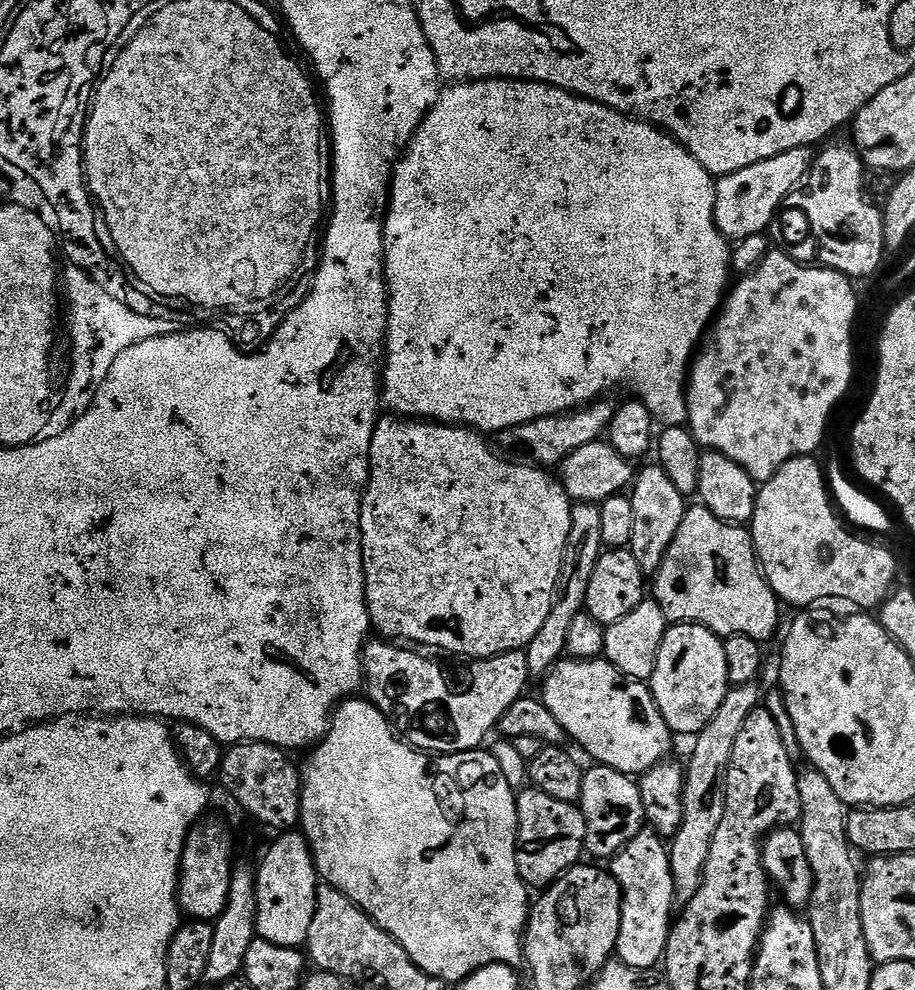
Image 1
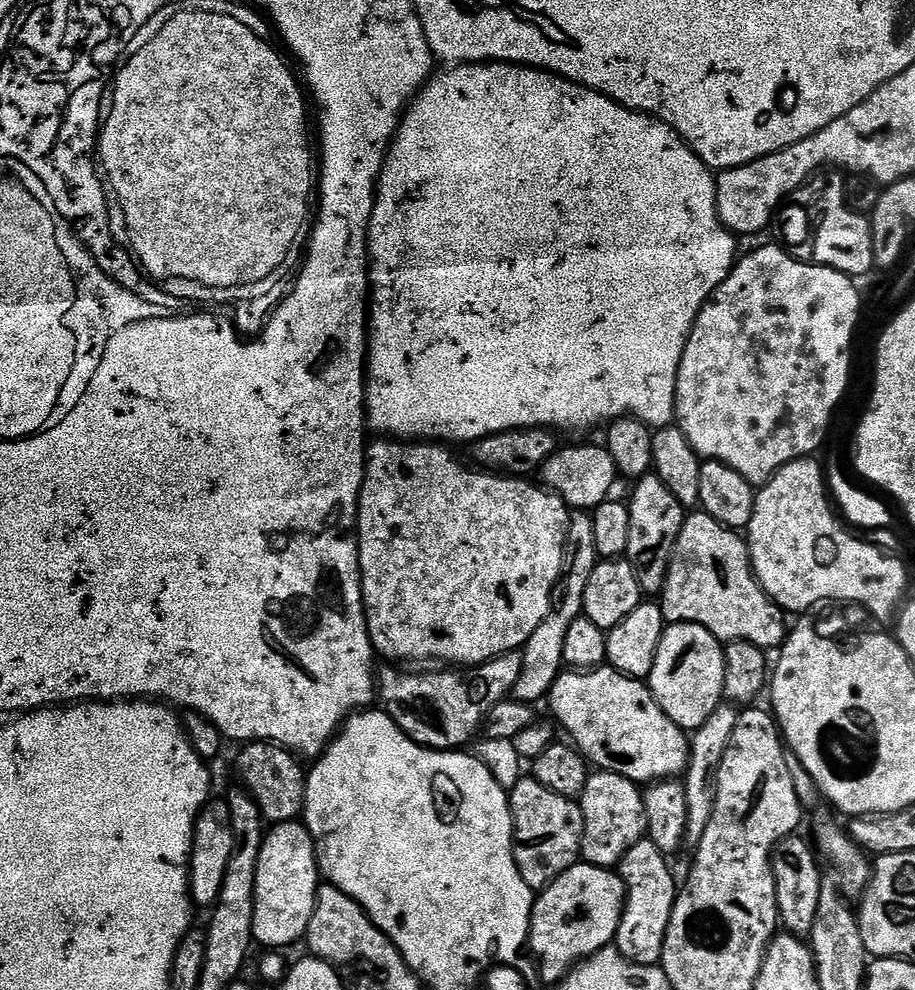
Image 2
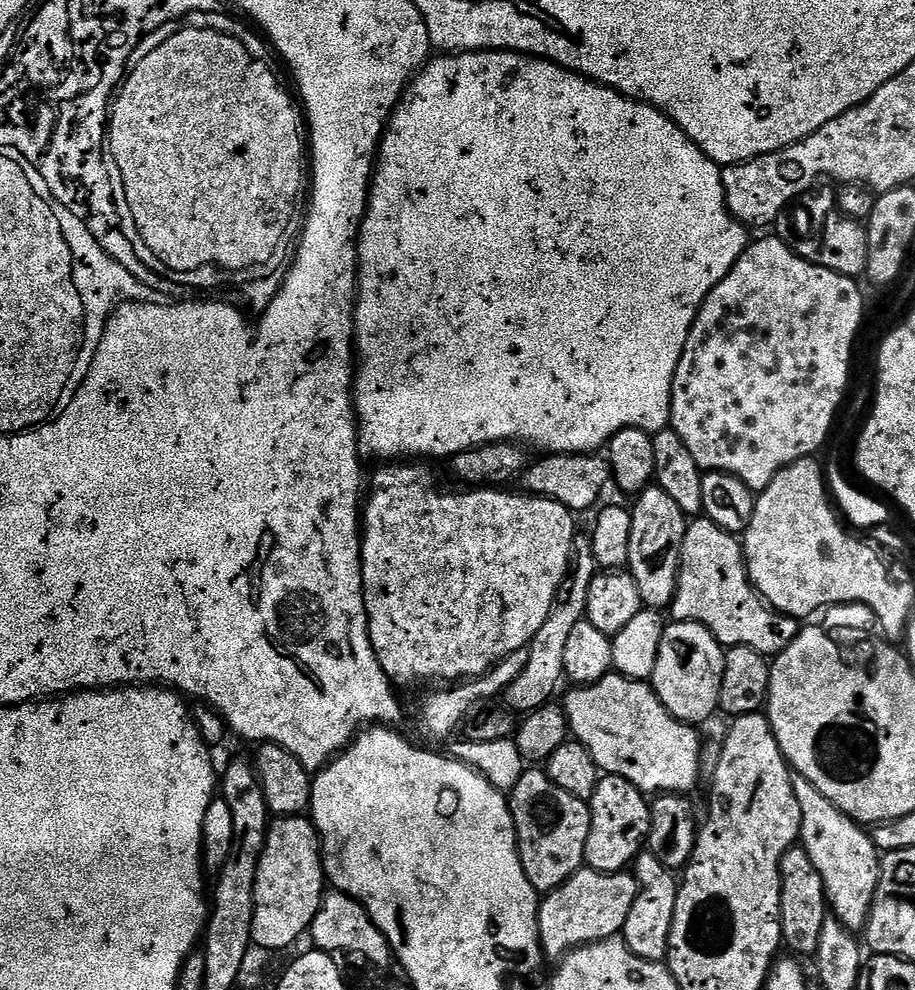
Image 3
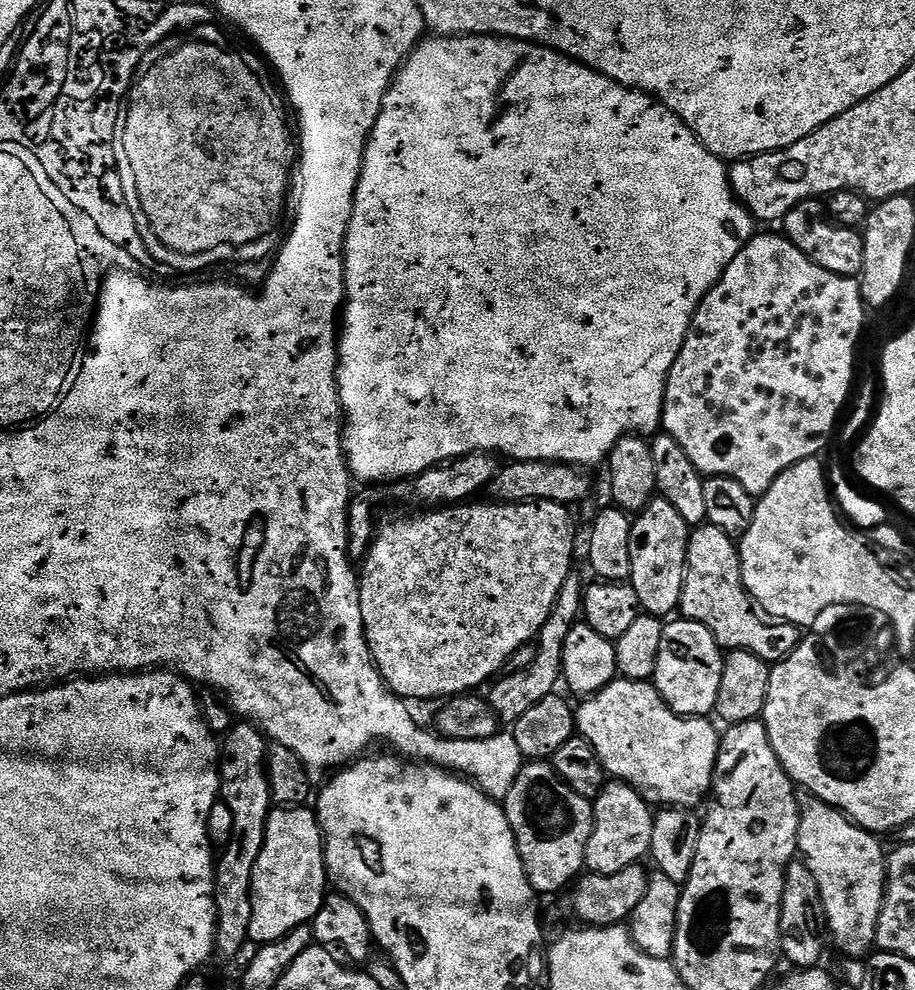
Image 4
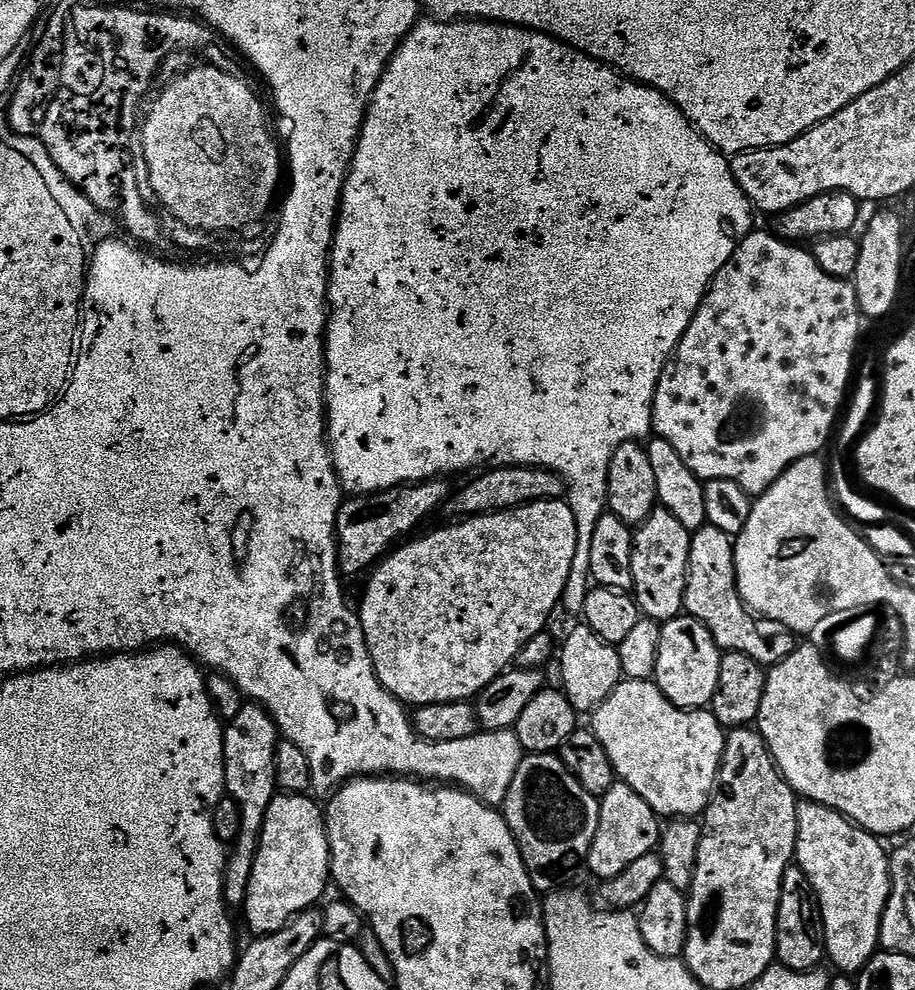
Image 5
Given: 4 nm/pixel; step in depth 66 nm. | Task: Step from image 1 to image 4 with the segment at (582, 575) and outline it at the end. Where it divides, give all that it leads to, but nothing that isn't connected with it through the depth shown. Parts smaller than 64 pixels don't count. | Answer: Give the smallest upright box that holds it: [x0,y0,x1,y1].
[486,574,585,726]

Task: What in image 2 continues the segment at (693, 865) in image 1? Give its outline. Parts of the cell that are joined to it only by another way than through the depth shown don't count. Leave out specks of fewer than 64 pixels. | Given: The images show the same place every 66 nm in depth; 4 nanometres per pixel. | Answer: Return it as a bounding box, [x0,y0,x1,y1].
[682,706,740,846]

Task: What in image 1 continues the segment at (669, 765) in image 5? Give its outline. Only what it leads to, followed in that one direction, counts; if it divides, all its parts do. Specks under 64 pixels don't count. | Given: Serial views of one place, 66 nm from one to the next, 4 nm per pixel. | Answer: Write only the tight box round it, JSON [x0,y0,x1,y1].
[542,658,674,778]

